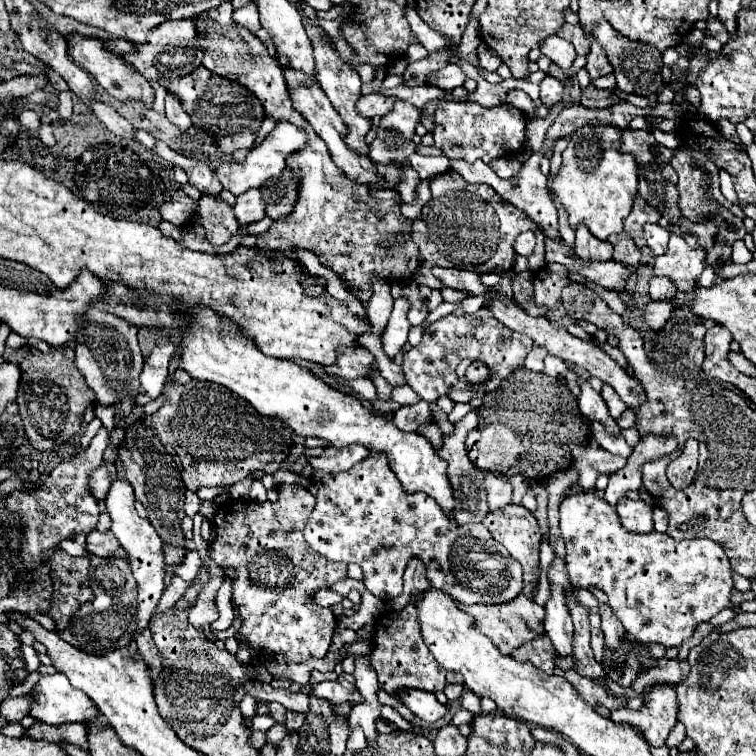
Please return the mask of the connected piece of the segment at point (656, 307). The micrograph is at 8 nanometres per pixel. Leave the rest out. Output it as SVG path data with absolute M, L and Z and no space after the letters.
M650 302L642 310L642 318L650 328L662 330L662 326L668 322L672 312L674 312L674 304L672 302Z

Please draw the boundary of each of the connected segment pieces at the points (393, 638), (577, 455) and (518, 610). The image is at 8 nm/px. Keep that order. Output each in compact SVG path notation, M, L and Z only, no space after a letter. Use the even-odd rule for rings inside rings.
M408 604L402 612L390 612L378 622L376 634L374 634L374 646L372 646L372 652L370 652L370 660L372 660L374 670L378 672L380 688L386 690L392 698L398 698L396 690L400 690L402 686L412 686L412 688L420 688L420 690L428 690L428 692L438 692L438 690L444 690L444 686L450 684L450 682L462 684L462 676L460 674L450 674L448 670L442 670L440 664L436 662L436 658L426 648L426 644L422 640L422 634L420 634L418 614L416 614L414 604Z
M590 440L586 444L572 446L572 460L574 460L574 468L578 470L578 480L570 488L568 494L572 494L574 488L592 490L598 474L610 476L627 464L626 458L610 454L602 446L598 446L596 442L590 442Z
M518 594L514 600L510 600L506 604L494 604L494 606L490 606L490 604L474 604L474 606L458 604L458 608L476 618L474 626L482 634L488 634L494 640L494 644L502 650L502 654L510 654L520 644L524 644L528 640L534 640L536 636L544 634L544 626L542 626L544 608L538 606L534 600L526 598L524 594ZM530 626L534 626L534 630L530 630Z

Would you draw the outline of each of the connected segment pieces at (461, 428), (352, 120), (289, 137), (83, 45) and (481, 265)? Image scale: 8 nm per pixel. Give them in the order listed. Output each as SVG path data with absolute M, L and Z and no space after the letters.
M470 410L464 418L460 418L460 420L454 422L454 432L452 434L444 434L442 436L442 446L438 448L438 456L442 456L442 460L448 462L448 480L452 484L454 492L456 494L464 492L464 508L456 508L454 510L454 520L458 524L482 522L482 518L488 512L488 508L486 508L486 490L484 490L484 476L486 476L486 472L484 470L478 470L470 462L468 452L466 452L466 444L464 444L468 432L472 432L476 426L478 426L478 412L476 410Z
M308 26L308 34L310 34L312 46L314 46L318 84L322 86L324 94L330 98L334 110L342 116L342 120L344 120L344 124L346 124L346 128L348 128L346 134L342 134L342 138L344 138L346 146L348 146L350 150L354 150L358 156L368 156L370 144L366 144L364 136L366 136L368 130L372 128L372 120L360 116L360 112L358 112L358 108L356 108L356 102L358 102L358 98L362 96L362 94L360 94L360 86L362 86L360 76L358 76L358 72L350 70L350 66L344 66L344 62L342 62L342 58L338 56L336 50L332 50L326 42L322 42L322 36L326 34L322 28L318 28L318 26L312 26L312 28L310 28L310 26Z
M280 122L256 148L252 148L246 156L244 162L240 164L230 164L230 162L222 162L216 166L216 176L222 184L224 190L232 192L234 196L246 192L248 188L260 188L268 178L278 176L284 168L286 168L286 158L288 154L294 154L298 150L302 150L308 144L308 134L302 128L290 126L290 122Z
M70 36L68 38L68 54L70 58L82 68L86 70L112 98L120 100L120 102L130 102L130 100L136 100L136 102L142 102L146 108L152 108L152 102L154 102L154 88L150 86L150 82L138 74L134 68L126 66L126 62L122 62L122 58L110 50L106 50L102 46L100 40L96 38L84 38L84 36Z
M448 170L430 180L432 198L412 224L410 238L420 246L420 262L428 268L462 268L478 274L510 272L514 240L524 230L536 230L534 222L518 208L502 202L490 186L468 184L458 172Z

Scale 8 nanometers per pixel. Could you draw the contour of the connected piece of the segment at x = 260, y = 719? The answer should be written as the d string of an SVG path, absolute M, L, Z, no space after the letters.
M256 715L254 717L254 725L248 727L248 730L252 733L255 731L267 731L275 724L275 720L270 715Z

